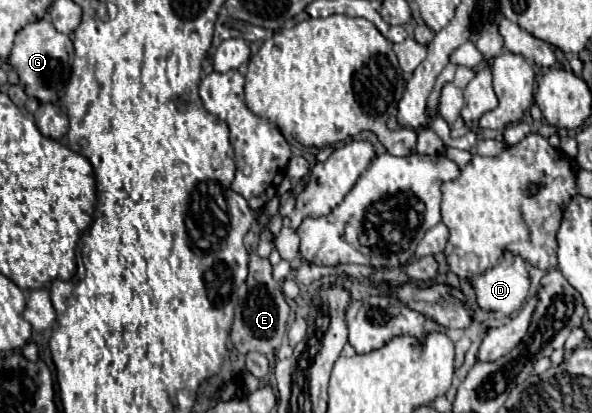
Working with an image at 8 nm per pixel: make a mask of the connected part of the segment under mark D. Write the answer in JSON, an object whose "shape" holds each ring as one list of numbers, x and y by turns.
{"shape":[[506,251,492,269,474,279,474,289,482,309,510,315,518,311,528,297,528,263,520,255]]}

